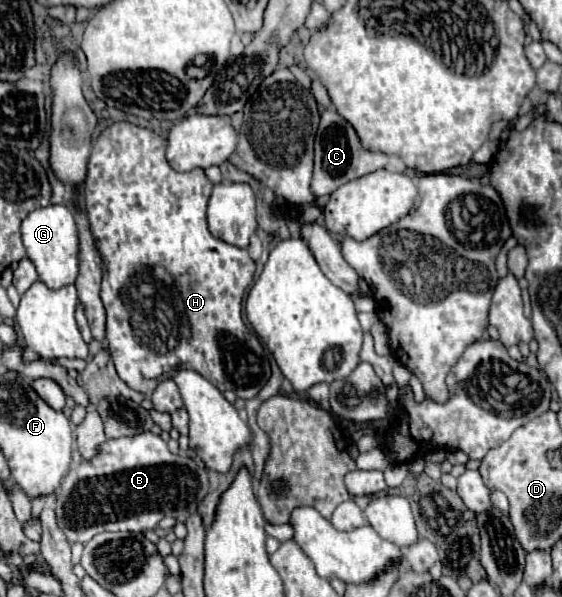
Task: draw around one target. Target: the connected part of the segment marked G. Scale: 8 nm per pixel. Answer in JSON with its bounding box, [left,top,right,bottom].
[21,204,79,290]

